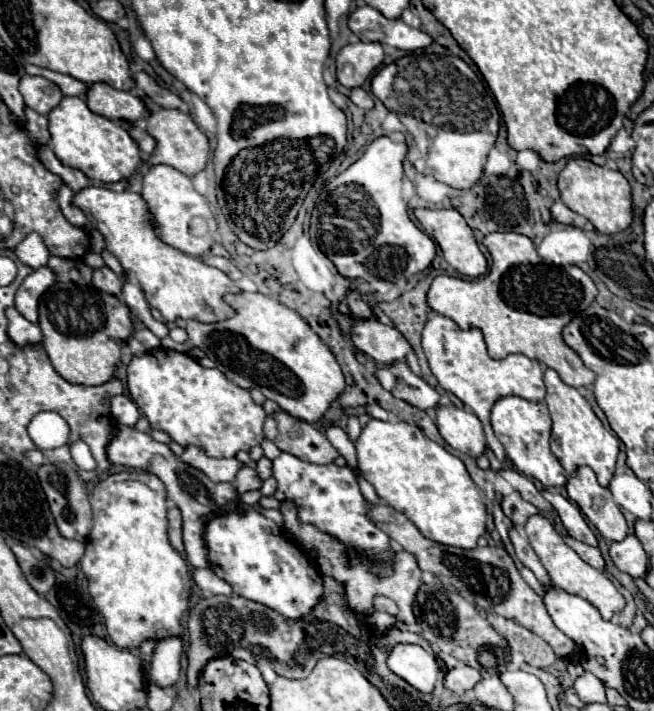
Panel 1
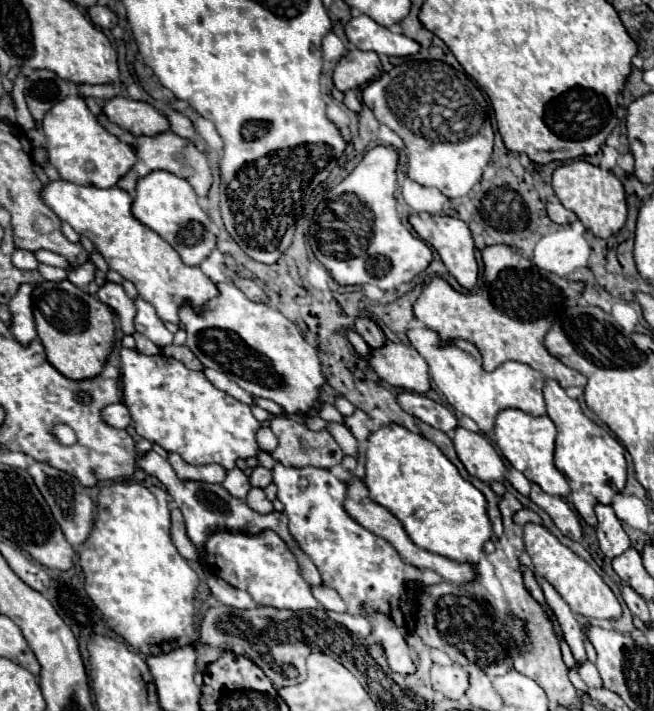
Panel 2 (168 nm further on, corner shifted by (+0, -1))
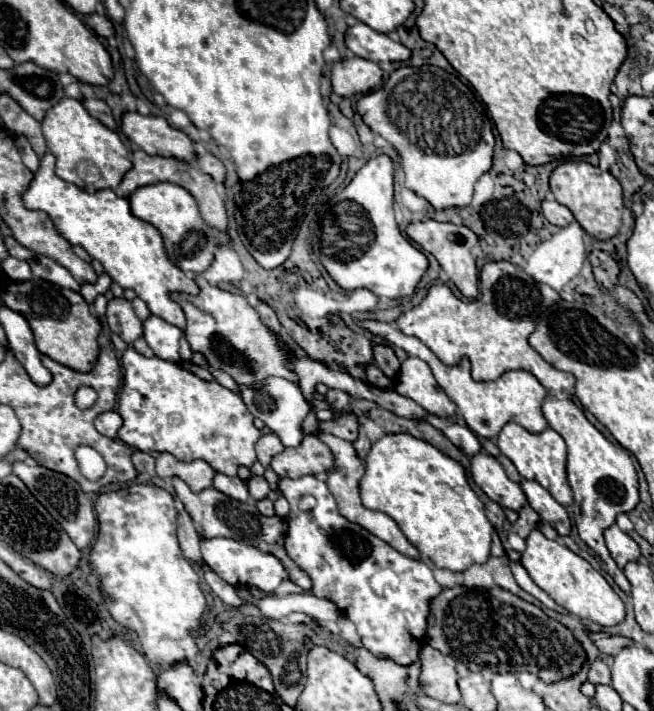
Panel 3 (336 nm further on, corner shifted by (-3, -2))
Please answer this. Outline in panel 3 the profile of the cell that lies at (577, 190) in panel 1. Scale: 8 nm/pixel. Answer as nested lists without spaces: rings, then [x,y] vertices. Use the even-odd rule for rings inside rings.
[[[569,160],[553,170],[549,184],[555,200],[571,210],[575,220],[589,236],[597,240],[609,240],[619,232],[623,224],[623,196],[621,184],[609,172],[603,172],[583,160]]]

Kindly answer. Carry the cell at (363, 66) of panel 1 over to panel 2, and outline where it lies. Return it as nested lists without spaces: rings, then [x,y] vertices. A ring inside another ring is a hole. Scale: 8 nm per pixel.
[[[354,49],[334,67],[334,85],[340,91],[350,91],[372,81],[380,71],[382,65],[376,53]]]

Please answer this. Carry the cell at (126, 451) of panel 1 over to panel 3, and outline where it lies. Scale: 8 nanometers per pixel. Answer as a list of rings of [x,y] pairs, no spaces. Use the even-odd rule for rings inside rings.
[[[173,478],[173,486],[175,486],[175,492],[177,492],[177,498],[185,504],[185,510],[191,514],[191,518],[195,522],[195,528],[201,534],[201,538],[233,538],[233,540],[239,540],[243,544],[255,546],[255,548],[263,550],[265,554],[273,554],[275,558],[279,558],[283,562],[283,568],[287,570],[289,580],[293,584],[301,586],[303,590],[311,590],[311,586],[313,586],[311,578],[301,568],[297,568],[285,554],[283,540],[285,540],[285,532],[287,532],[287,522],[283,518],[279,518],[279,516],[271,516],[271,518],[261,516],[253,502],[243,504],[243,502],[231,500],[229,496],[217,492],[215,488],[207,488],[199,494],[193,494],[189,490],[189,486],[179,478]]]

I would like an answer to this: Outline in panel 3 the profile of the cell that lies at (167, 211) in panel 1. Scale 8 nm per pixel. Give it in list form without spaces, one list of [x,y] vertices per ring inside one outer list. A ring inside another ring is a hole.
[[[169,182],[143,186],[129,196],[129,204],[131,212],[137,218],[153,224],[159,230],[159,234],[163,236],[167,256],[175,266],[179,266],[183,272],[193,272],[193,274],[201,274],[209,268],[209,264],[213,262],[213,252],[217,248],[215,232],[203,222],[197,202],[185,188]]]

